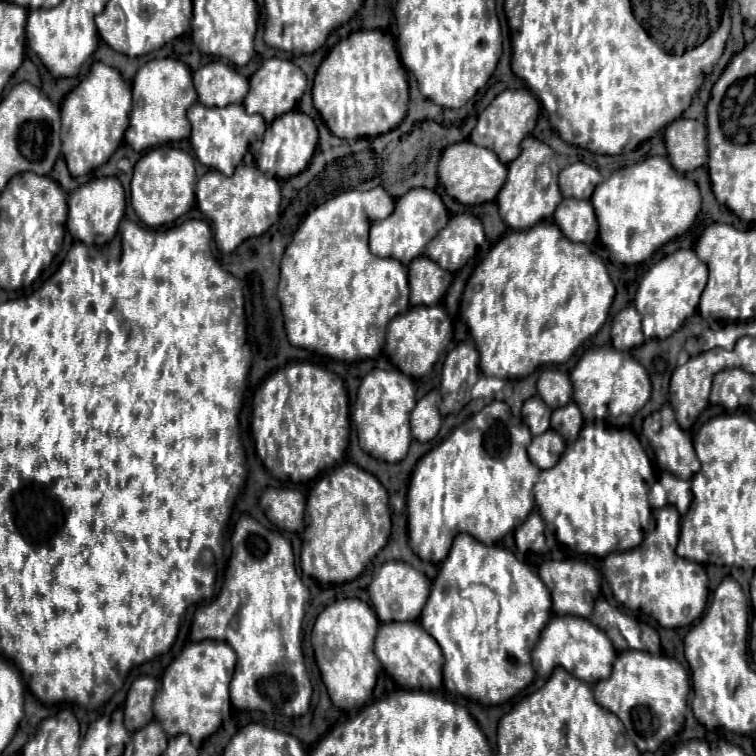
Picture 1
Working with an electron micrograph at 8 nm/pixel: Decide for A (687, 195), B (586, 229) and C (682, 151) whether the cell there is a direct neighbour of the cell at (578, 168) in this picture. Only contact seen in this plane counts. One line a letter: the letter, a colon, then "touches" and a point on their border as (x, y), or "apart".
A: touches (596, 186)
B: touches (577, 198)
C: apart

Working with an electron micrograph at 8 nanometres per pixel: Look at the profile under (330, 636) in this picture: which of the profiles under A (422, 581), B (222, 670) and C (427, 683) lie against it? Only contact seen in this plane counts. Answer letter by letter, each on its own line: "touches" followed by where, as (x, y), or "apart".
A: touches (375, 612)
B: apart
C: touches (373, 647)

